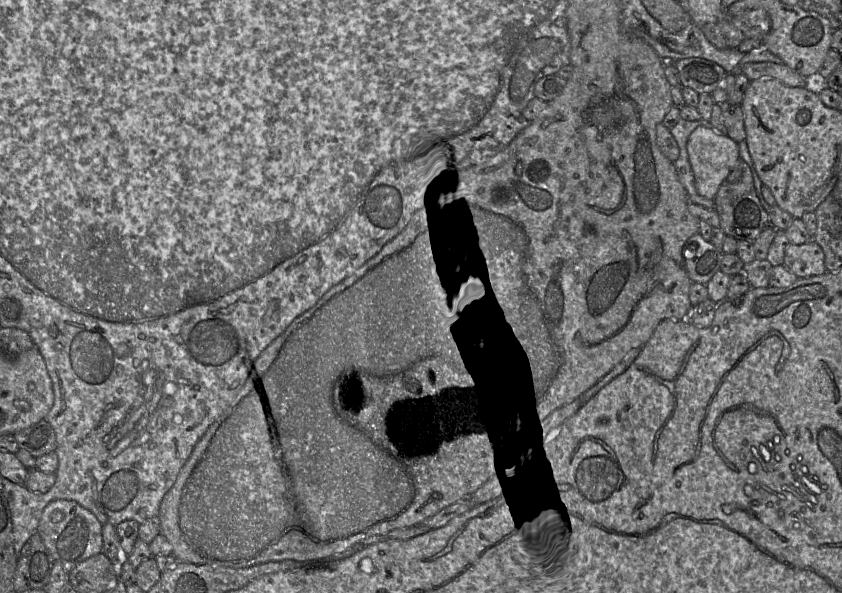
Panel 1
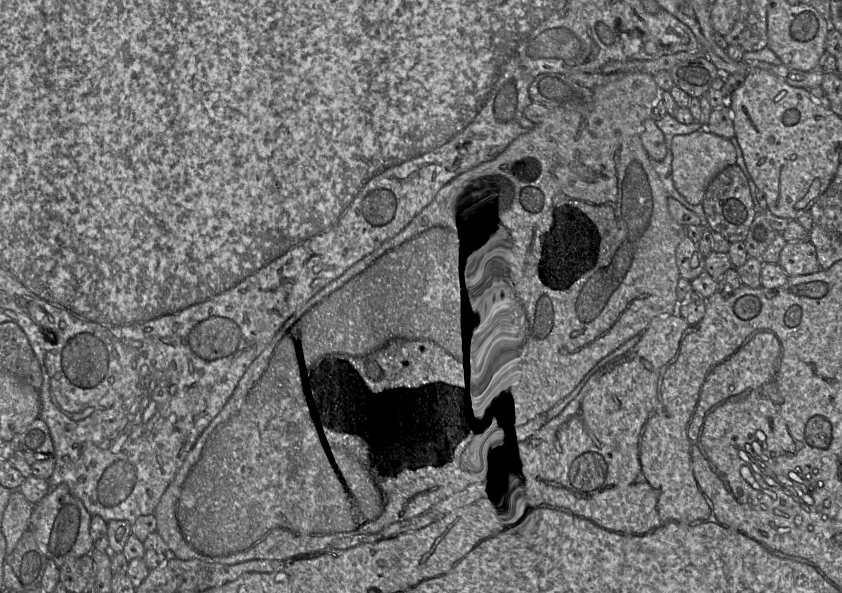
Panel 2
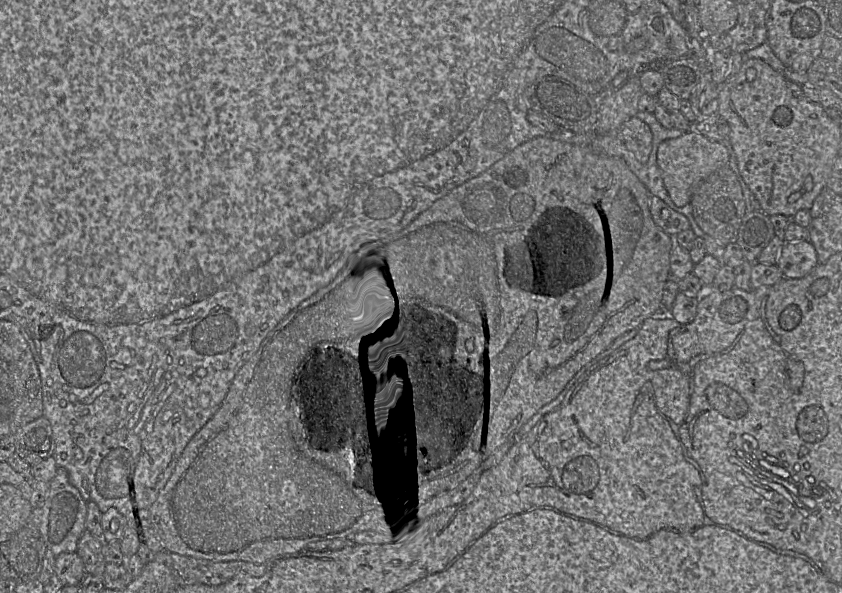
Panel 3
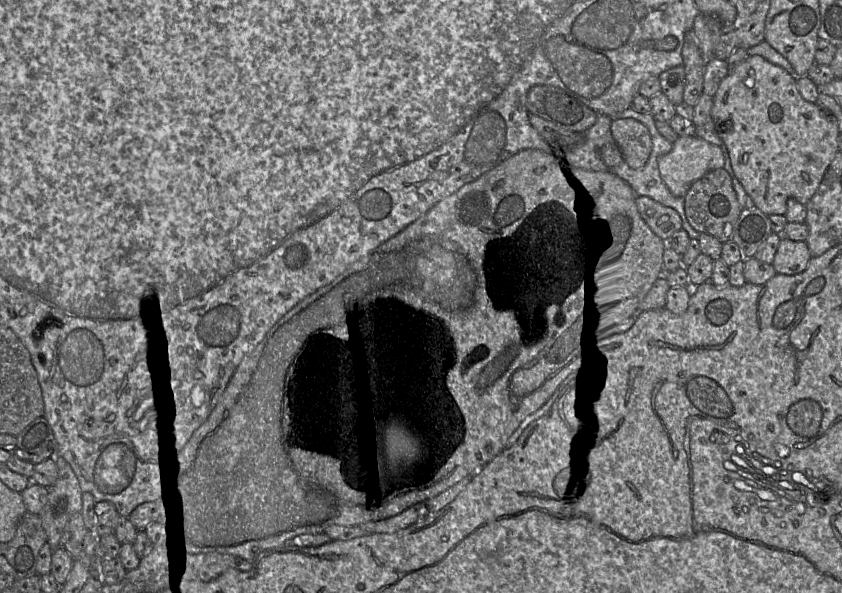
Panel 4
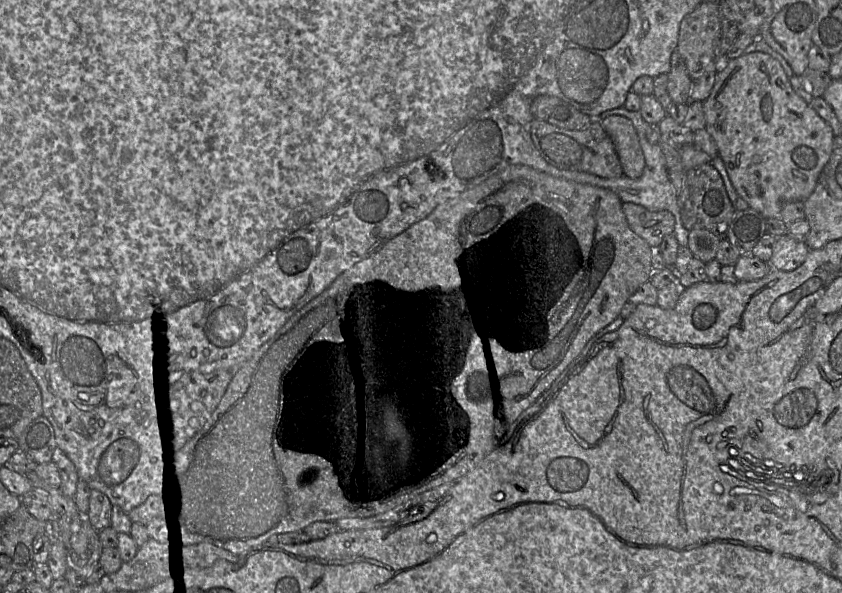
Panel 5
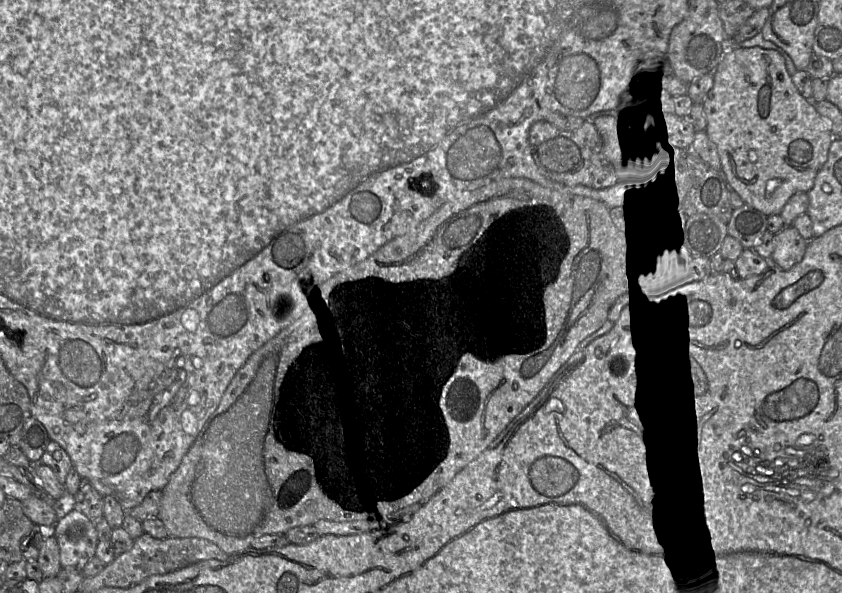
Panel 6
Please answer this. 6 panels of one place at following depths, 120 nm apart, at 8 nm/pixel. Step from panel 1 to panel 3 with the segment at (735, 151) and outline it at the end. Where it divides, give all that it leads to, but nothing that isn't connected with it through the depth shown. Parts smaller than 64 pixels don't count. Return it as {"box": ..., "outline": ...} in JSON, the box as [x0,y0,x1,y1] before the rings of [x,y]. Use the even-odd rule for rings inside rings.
{"box":[657,130,736,207],"outline":[[[695,130],[664,140],[657,149],[657,164],[671,200],[679,207],[688,204],[696,186],[717,169],[736,165],[735,152],[729,141],[720,141]]]}

